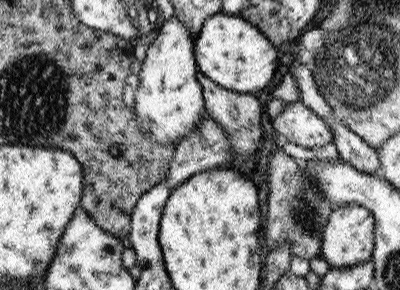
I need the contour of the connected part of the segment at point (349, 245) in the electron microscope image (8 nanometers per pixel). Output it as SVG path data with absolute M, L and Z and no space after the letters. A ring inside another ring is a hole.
M356 204L338 207L328 219L328 226L322 236L320 258L324 259L331 269L354 267L372 260L373 248L376 246L377 222L370 210Z

